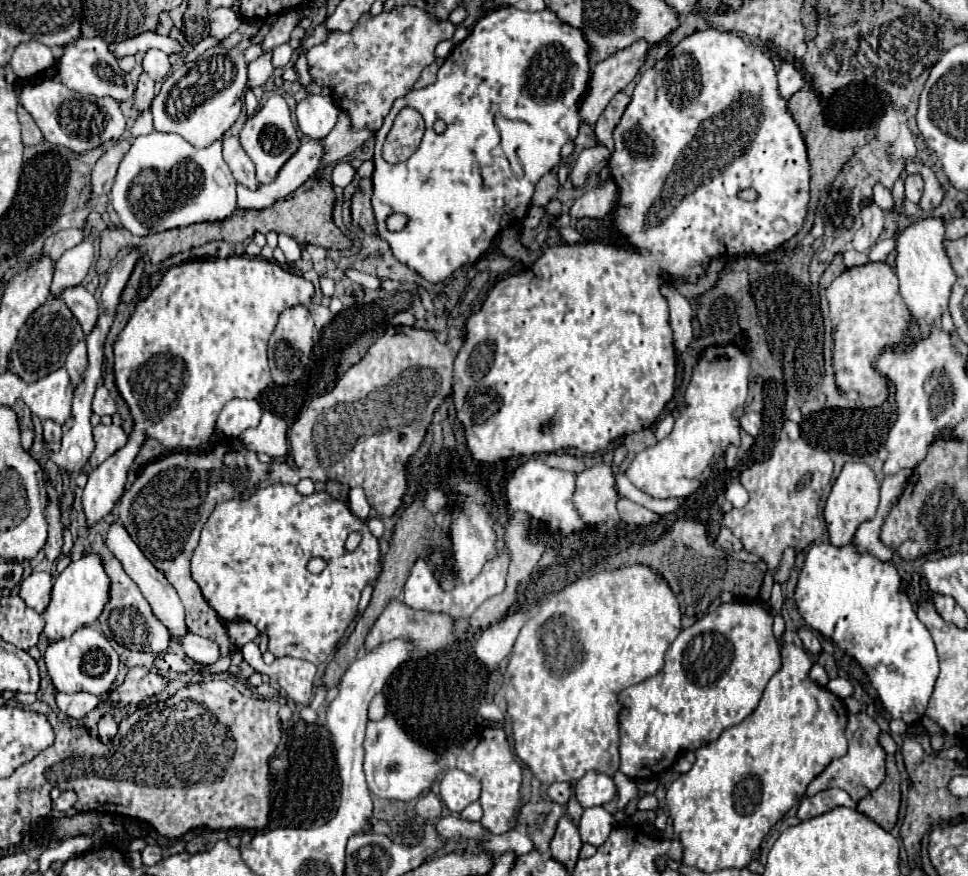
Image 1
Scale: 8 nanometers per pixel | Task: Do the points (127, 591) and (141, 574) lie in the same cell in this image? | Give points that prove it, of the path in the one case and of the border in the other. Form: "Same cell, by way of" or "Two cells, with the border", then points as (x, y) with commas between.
Two cells, with the border (114, 556), (121, 562), (125, 573), (137, 583), (137, 587), (141, 590), (143, 597), (149, 602), (155, 617), (161, 623), (164, 623), (167, 629)

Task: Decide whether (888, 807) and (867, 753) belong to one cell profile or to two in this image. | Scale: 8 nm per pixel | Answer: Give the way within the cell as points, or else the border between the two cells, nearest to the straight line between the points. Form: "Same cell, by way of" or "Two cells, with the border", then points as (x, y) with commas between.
Two cells, with the border (857, 802), (863, 799), (865, 795), (876, 791), (877, 787), (880, 787), (881, 783), (885, 780), (886, 754)

